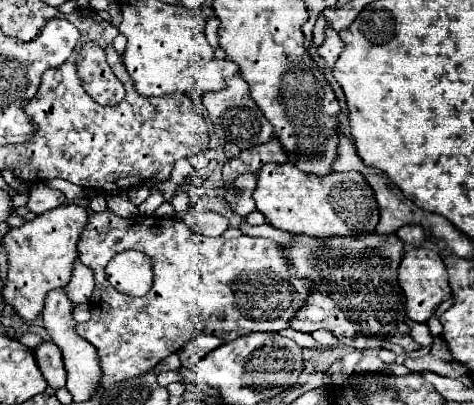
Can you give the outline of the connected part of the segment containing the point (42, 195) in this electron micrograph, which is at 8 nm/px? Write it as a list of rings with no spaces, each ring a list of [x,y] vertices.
[[[35,184],[29,192],[29,210],[35,214],[43,214],[49,212],[61,204],[65,204],[65,194],[59,190],[51,190],[45,184]]]

